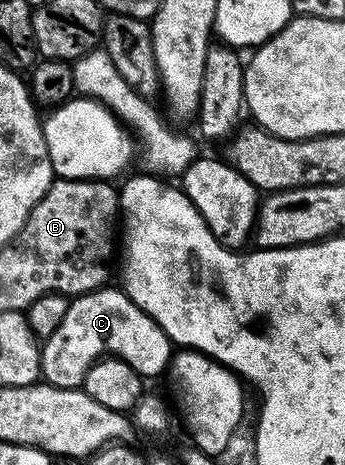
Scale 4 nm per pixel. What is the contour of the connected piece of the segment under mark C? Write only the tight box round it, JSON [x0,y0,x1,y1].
[41,287,174,389]

